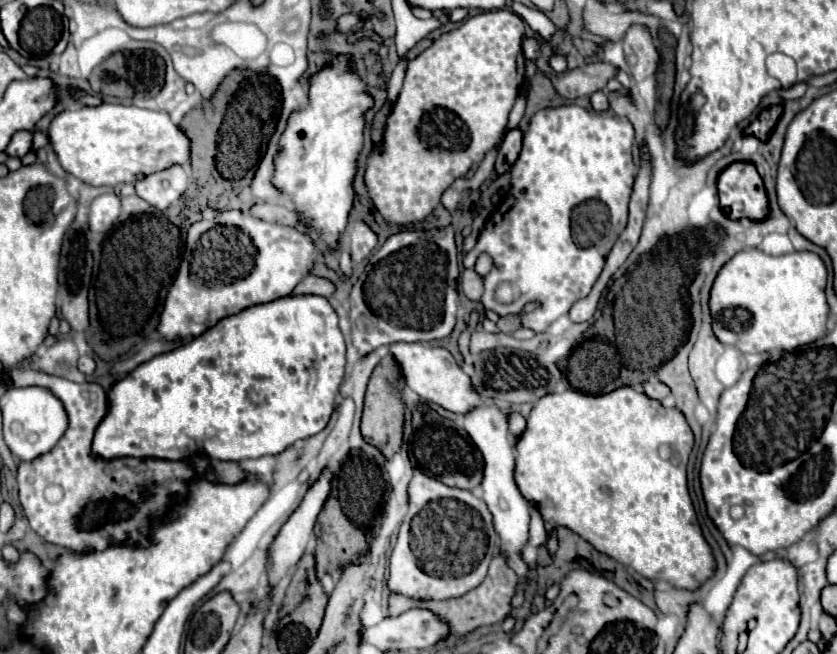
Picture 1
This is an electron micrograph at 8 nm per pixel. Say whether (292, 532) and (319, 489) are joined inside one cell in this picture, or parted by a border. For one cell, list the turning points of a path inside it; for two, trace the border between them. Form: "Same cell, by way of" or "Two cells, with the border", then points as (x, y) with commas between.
Same cell, by way of (307, 512)

